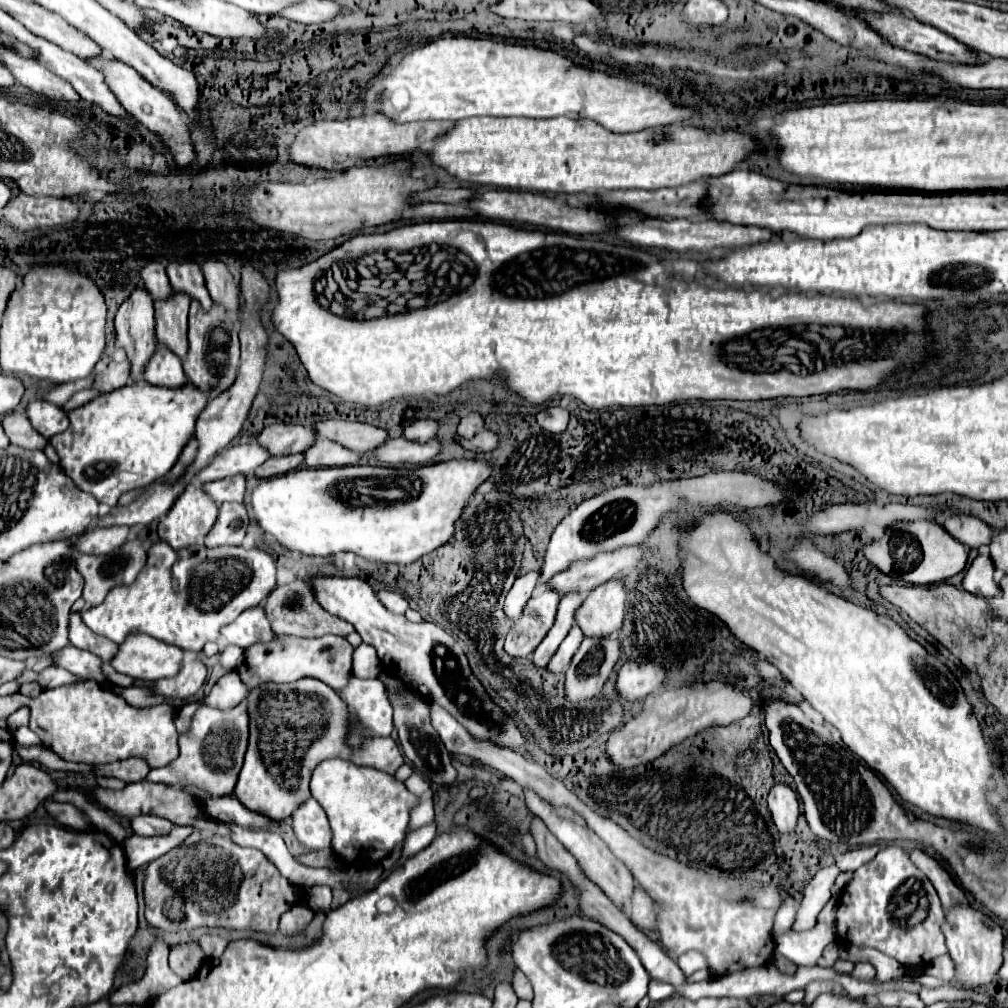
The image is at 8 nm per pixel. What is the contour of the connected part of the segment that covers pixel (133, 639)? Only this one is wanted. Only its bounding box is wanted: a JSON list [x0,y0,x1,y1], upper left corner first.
[110,634,184,682]

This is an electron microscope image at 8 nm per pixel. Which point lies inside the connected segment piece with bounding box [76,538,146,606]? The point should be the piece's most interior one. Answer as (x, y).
(102, 573)

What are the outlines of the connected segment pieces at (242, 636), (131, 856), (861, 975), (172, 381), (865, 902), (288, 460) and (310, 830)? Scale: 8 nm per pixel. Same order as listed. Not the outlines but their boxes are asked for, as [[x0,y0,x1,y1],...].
[[220,606,274,648],[122,826,194,870],[852,962,876,980],[144,346,188,388],[834,844,948,968],[256,454,304,478],[292,798,330,850]]

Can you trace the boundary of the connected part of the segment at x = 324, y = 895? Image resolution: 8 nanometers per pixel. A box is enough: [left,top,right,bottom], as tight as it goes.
[306,886,332,912]

